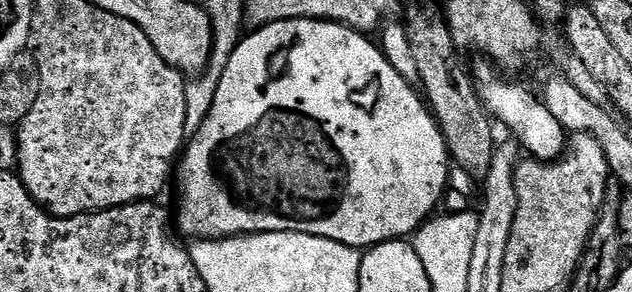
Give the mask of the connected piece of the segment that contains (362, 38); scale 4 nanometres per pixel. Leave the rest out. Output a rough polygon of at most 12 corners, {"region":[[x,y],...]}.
{"region":[[324,18],[242,37],[180,155],[193,240],[358,248],[438,209],[414,83]]}

